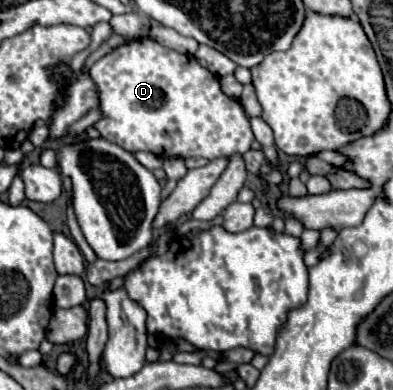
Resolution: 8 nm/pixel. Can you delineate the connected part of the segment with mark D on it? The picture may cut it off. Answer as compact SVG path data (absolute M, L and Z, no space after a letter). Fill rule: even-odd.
M152 38L130 40L102 56L90 68L90 78L98 86L102 118L94 128L106 140L128 152L152 152L160 158L228 158L232 152L250 150L254 134L238 100L220 90L212 76L196 58L160 46Z

